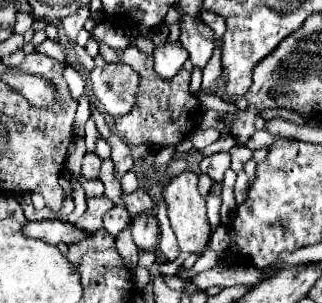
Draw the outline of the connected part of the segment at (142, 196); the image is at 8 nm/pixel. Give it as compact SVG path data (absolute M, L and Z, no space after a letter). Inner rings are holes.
M140 187L136 191L132 191L132 193L124 193L122 191L122 201L124 201L126 209L130 211L130 215L138 215L138 213L154 207L150 195L144 189L140 189Z

